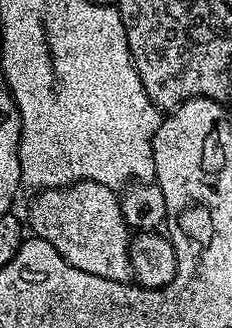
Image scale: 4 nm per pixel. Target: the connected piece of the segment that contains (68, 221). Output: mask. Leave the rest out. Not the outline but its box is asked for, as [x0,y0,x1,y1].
[29,179,133,283]

